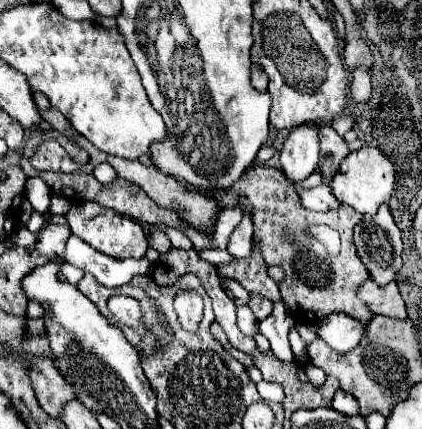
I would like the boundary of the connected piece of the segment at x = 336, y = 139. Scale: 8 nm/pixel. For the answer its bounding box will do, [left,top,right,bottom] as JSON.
[319,125,349,175]

